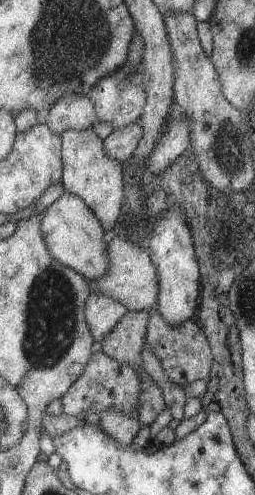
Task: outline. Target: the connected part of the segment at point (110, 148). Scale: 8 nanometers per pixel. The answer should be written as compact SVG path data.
M138 121L124 125L122 128L114 128L112 133L102 141L106 155L116 159L122 165L124 161L132 156L142 133Z

